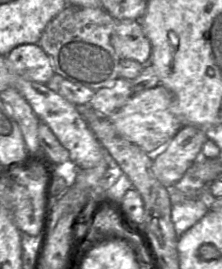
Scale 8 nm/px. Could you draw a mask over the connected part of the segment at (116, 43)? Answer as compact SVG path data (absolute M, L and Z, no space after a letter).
M120 20L111 36L111 44L120 59L130 59L142 65L149 63L151 43L145 36L140 21Z

